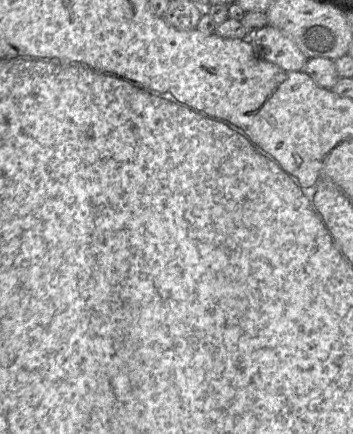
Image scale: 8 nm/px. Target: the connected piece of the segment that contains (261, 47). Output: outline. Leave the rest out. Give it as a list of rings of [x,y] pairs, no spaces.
[[[269,24],[247,39],[260,58],[284,70],[302,71],[308,60],[289,37]]]

